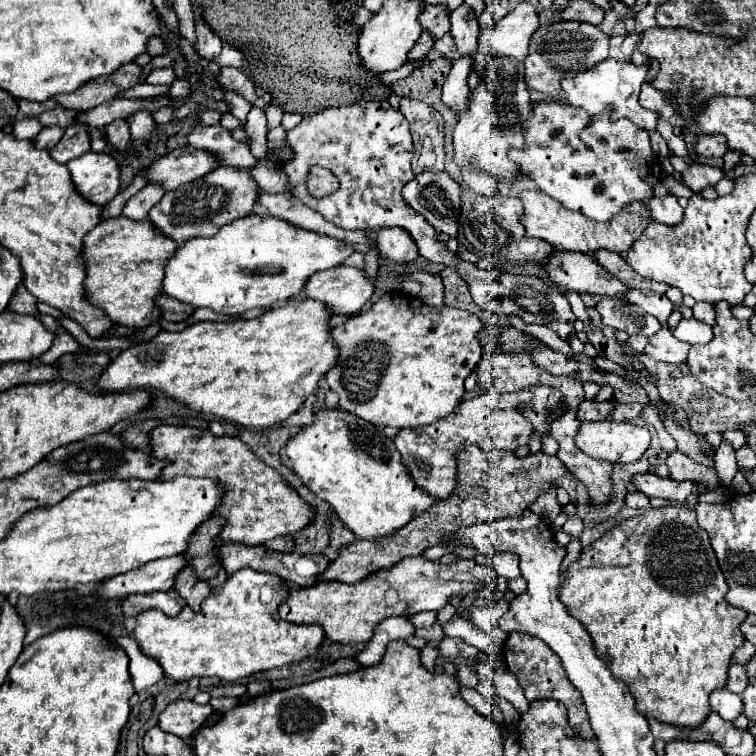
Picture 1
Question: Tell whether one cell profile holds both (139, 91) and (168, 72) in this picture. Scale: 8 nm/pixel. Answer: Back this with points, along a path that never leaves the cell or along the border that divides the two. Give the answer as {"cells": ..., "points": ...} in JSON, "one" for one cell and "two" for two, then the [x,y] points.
{"cells":"two","points":[[146,82],[150,85],[166,85],[168,87],[171,87]]}

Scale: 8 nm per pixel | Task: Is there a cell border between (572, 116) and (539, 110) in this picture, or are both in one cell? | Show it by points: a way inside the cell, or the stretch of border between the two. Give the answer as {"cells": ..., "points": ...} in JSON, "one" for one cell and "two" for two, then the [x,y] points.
{"cells":"one","points":[[556,109]]}

